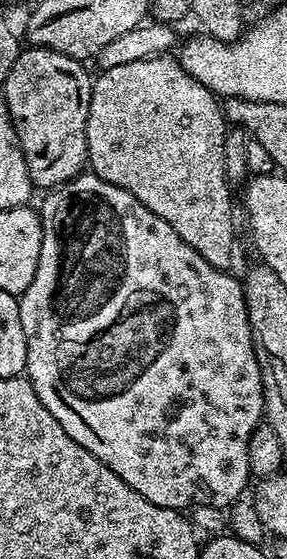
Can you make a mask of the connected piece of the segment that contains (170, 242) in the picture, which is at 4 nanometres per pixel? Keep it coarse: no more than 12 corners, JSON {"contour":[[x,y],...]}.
{"contour":[[127,189],[39,206],[25,375],[147,501],[228,509],[242,280]]}

